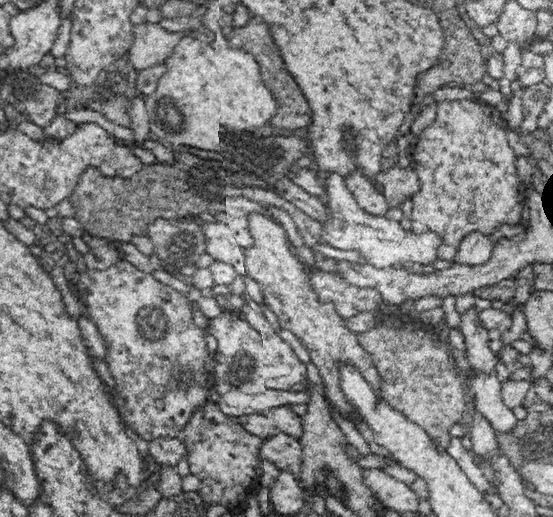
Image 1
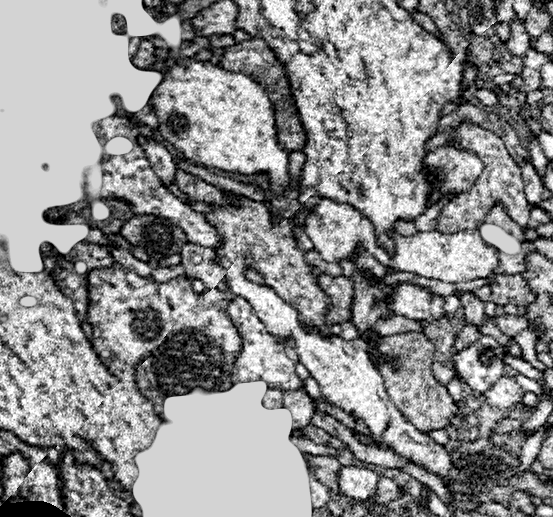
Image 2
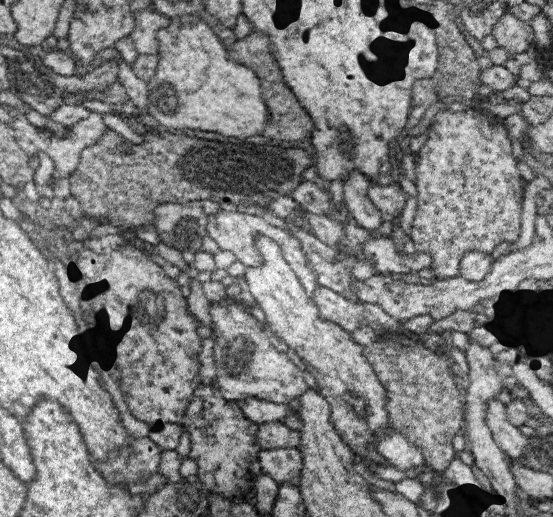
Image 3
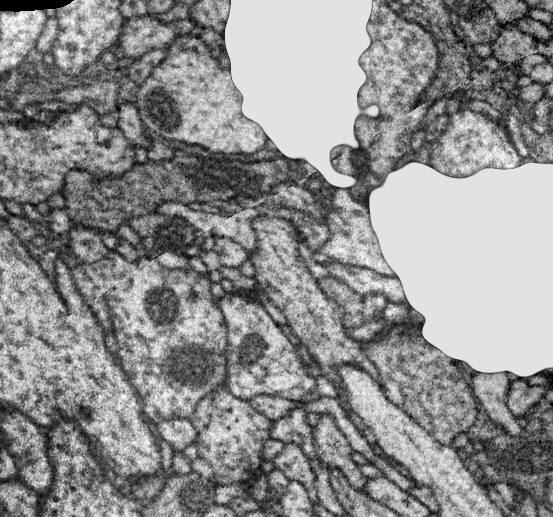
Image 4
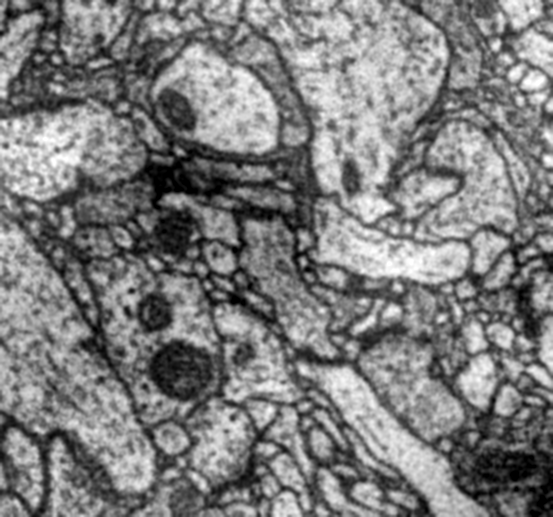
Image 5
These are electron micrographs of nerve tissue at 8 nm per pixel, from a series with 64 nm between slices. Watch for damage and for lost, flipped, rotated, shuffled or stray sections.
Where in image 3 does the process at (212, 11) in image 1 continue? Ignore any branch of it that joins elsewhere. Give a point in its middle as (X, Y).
(224, 0)

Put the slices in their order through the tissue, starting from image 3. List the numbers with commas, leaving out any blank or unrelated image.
3, 1, 4, 5, 2

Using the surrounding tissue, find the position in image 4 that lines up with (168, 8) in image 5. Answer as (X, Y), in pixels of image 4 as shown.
(159, 13)

